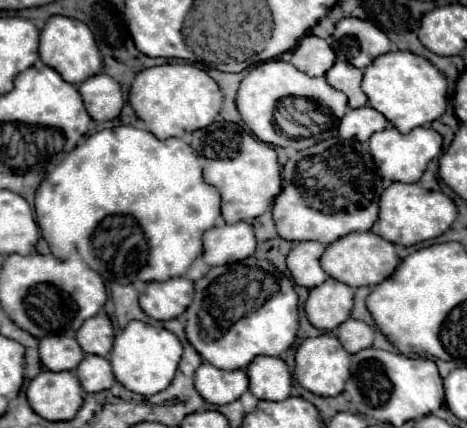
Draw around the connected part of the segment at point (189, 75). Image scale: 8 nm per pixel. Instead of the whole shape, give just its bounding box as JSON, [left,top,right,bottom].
[128,64,222,140]

